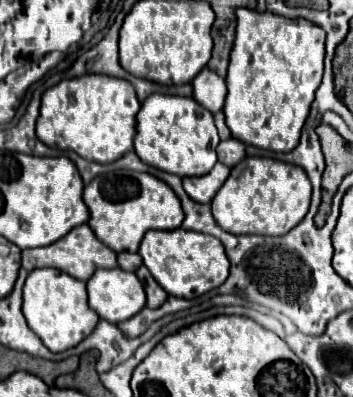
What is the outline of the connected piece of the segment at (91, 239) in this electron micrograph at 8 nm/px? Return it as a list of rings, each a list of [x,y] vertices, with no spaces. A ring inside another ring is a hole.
[[[80,224],[74,230],[70,230],[64,238],[60,238],[58,242],[46,246],[46,248],[32,248],[32,250],[22,250],[22,264],[28,270],[36,270],[36,268],[60,268],[62,272],[68,272],[70,276],[76,276],[78,280],[88,280],[94,270],[98,268],[116,268],[116,252],[110,250],[108,246],[104,246],[94,232],[90,230],[88,224]]]

